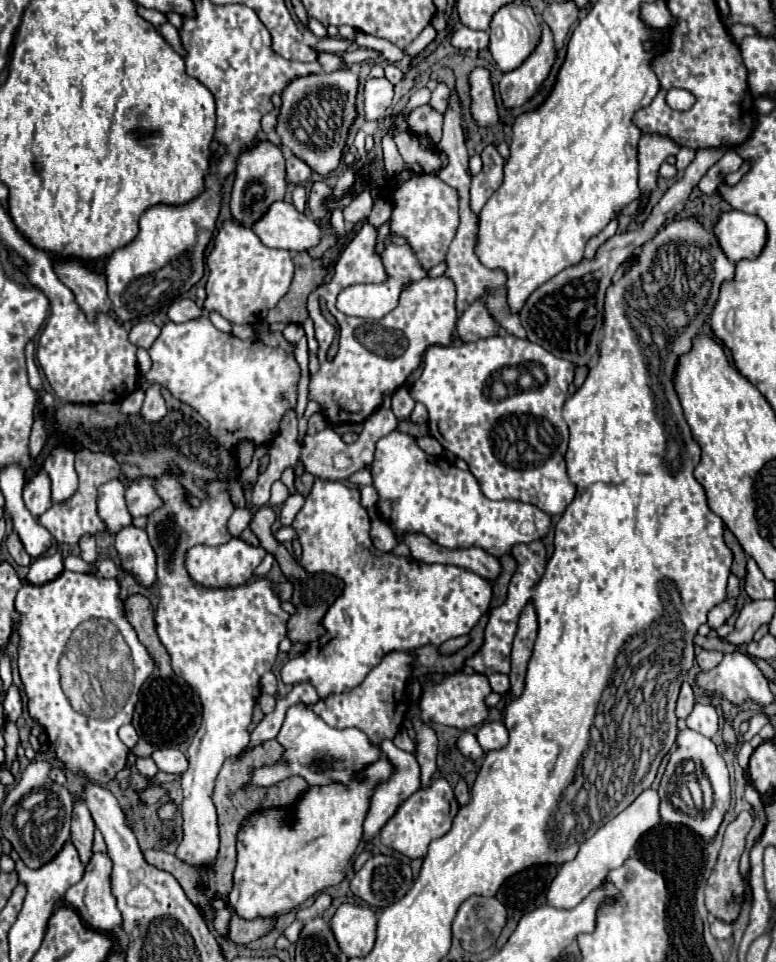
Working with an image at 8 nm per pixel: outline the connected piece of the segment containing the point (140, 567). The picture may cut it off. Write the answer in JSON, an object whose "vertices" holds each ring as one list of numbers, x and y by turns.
{"vertices":[[126,525,116,535,116,551,124,571,136,575,142,585,152,585,156,579,156,553,142,527]]}

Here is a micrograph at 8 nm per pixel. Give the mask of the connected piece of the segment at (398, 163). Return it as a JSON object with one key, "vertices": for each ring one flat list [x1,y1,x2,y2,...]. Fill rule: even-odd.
{"vertices":[[384,137,382,139,382,149,384,149,384,169,390,177,398,175,404,169,404,159,400,157,392,137]]}

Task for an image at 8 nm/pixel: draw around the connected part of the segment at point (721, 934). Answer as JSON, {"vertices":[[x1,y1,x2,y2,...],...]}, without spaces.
{"vertices":[[716,919,712,925,710,925,710,931,716,939,728,939,732,935,732,925,726,923,726,921,720,921]]}

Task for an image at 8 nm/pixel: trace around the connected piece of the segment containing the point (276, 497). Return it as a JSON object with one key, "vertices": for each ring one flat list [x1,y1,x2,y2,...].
{"vertices":[[274,481,272,491,270,491,270,505,282,505,288,497,288,489,282,481]]}

